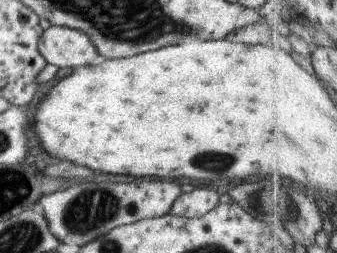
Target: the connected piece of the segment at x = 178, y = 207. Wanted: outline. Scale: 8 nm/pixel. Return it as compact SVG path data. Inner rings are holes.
M206 187L196 188L190 193L181 192L169 207L168 214L197 218L214 209L220 203L219 201L220 192L212 191Z

